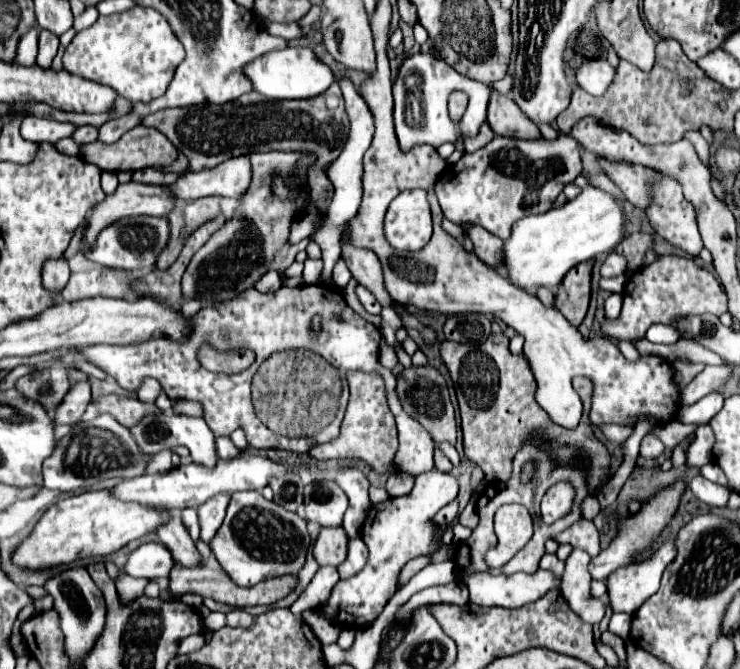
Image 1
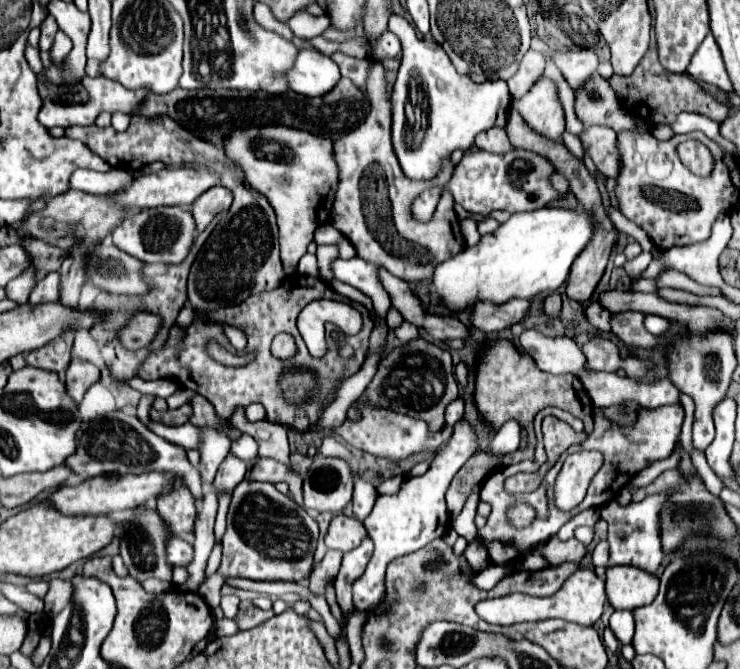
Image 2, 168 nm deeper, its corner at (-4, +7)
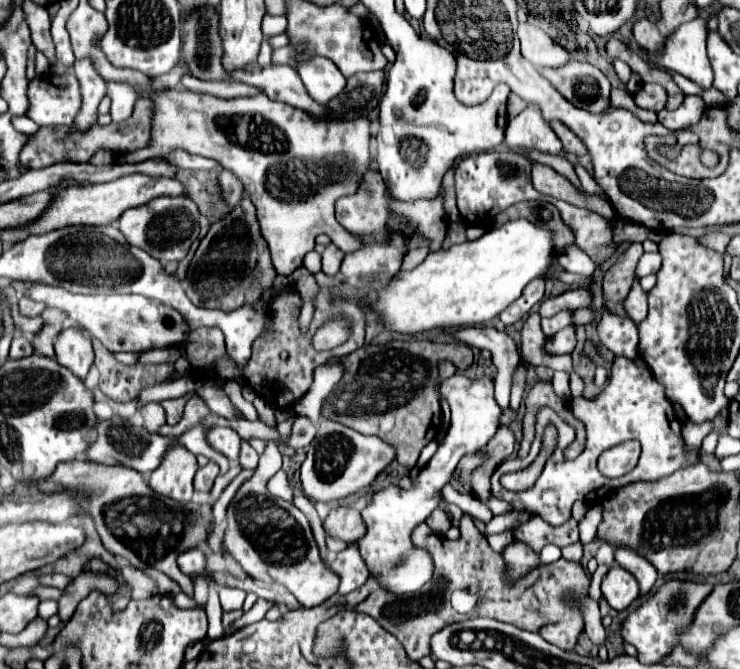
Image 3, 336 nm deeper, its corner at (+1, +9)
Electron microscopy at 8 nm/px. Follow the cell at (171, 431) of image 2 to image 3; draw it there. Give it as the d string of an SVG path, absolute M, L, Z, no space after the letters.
M213 428L213 430L207 432L207 442L209 442L209 446L213 450L221 452L229 460L237 460L239 458L241 438L237 436L235 430L231 430L231 428Z

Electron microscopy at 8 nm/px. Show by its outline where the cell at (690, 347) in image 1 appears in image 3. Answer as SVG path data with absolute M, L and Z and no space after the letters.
M579 308L573 312L573 322L577 326L587 326L587 324L593 324L599 320L599 314L595 310L585 310L585 308Z

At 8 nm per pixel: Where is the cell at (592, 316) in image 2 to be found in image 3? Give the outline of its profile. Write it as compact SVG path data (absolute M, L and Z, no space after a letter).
M559 312L559 314L551 316L551 318L541 320L541 328L543 328L547 338L555 336L559 330L563 330L567 326L573 326L573 314L571 312Z

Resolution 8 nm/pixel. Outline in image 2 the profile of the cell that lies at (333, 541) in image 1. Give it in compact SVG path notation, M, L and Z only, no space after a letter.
M338 514L330 522L330 528L326 534L326 546L348 552L348 550L356 548L366 536L368 536L368 532L362 522L358 522L354 516Z

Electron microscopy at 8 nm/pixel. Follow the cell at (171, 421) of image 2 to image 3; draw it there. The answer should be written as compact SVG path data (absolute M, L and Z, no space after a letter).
M191 396L189 402L185 404L183 418L179 420L179 424L175 424L175 426L165 426L165 434L177 438L177 436L181 436L185 430L189 430L191 426L195 426L205 414L209 414L209 408L205 406L205 402L203 402L199 396Z

